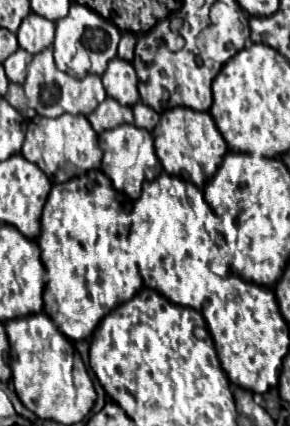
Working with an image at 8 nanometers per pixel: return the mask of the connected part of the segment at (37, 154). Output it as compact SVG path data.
M61 115L55 119L33 117L27 127L27 137L23 143L21 155L35 163L51 183L65 183L73 177L79 177L91 169L101 167L101 149L97 143L97 133L89 125L85 115Z

